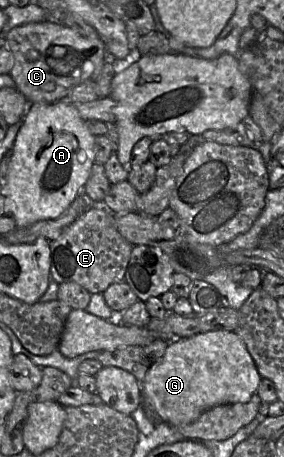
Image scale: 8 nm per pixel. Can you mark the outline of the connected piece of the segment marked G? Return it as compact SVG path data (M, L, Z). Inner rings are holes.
M201 332L169 342L164 355L146 373L143 398L162 421L182 426L212 407L247 403L257 393L261 379L246 344L235 332Z

